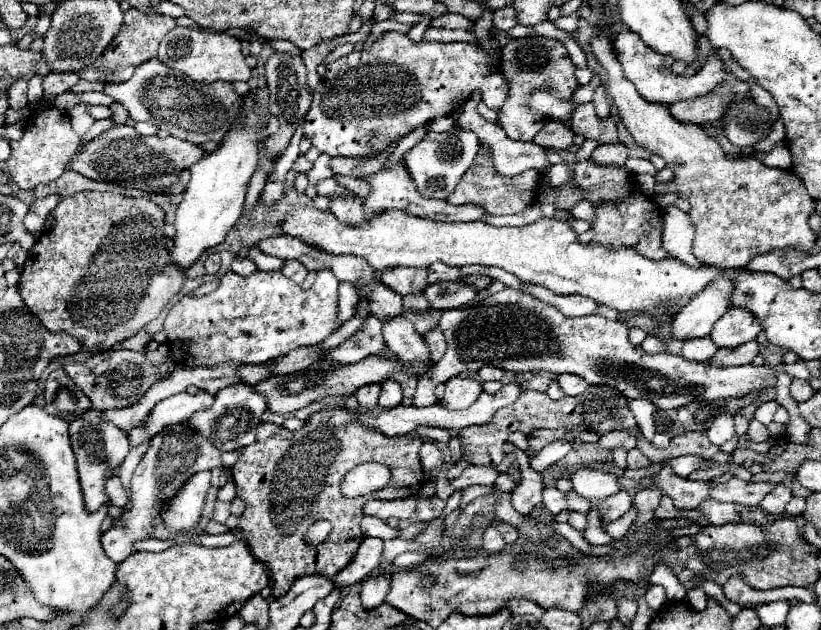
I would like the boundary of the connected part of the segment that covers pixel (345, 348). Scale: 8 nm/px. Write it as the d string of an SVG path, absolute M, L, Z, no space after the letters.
M373 314L367 318L367 324L357 330L351 338L347 338L343 344L335 346L333 352L329 354L329 360L339 362L339 364L353 364L363 360L365 356L379 354L385 350L385 340L381 336L381 324Z

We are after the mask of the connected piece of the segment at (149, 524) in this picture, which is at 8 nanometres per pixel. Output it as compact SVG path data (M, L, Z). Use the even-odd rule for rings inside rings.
M171 424L169 428L165 428L157 436L153 436L149 442L149 450L141 458L141 462L133 474L133 480L131 480L131 496L133 496L131 510L121 514L121 518L125 520L125 528L113 524L101 536L105 554L117 564L123 562L129 554L135 552L133 550L135 540L149 538L163 502L167 502L169 496L173 496L177 486L181 486L189 476L193 476L199 470L213 470L219 466L223 466L221 450L215 448L211 444L211 440L207 440L205 436L201 436L197 430L193 430L187 424Z

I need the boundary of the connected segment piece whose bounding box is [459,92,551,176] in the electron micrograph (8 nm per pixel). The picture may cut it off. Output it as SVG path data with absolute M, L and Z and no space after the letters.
M473 92L471 98L469 98L469 100L465 102L465 106L463 106L463 116L459 118L459 126L461 126L463 130L475 132L475 136L479 138L479 142L481 142L481 144L487 144L487 146L491 148L491 152L493 152L493 162L495 162L497 172L503 174L503 176L515 176L515 174L521 174L521 172L533 168L533 170L545 174L545 172L551 168L551 162L549 162L547 156L545 156L545 148L543 148L543 146L537 146L535 142L515 142L515 140L511 140L511 138L503 132L503 128L501 128L499 124L487 122L485 118L479 116L479 112L475 110L479 102L481 102L481 92Z

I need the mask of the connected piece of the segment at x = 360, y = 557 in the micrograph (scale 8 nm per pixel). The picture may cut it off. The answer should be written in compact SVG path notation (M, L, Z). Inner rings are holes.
M365 538L355 554L355 558L333 578L335 586L353 586L359 580L371 576L379 564L383 554L383 540L379 538Z

